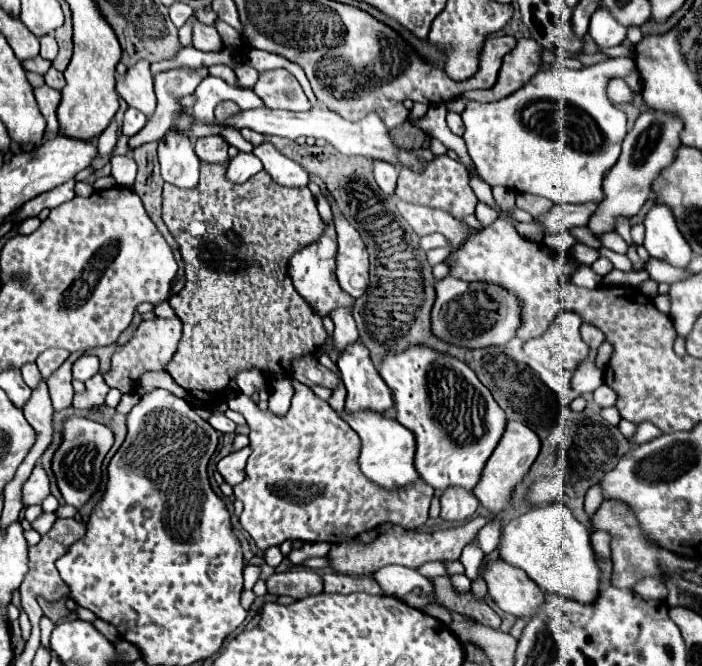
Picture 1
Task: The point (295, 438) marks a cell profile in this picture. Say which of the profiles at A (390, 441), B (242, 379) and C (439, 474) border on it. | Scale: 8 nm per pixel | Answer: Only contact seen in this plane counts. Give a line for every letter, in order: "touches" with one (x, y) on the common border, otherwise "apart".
A: touches (359, 463)
B: touches (243, 393)
C: touches (427, 482)

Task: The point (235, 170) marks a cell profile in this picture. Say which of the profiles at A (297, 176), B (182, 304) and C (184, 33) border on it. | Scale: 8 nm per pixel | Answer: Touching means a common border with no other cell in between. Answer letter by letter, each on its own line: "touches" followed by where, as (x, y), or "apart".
A: touches (259, 159)
B: touches (238, 182)
C: apart

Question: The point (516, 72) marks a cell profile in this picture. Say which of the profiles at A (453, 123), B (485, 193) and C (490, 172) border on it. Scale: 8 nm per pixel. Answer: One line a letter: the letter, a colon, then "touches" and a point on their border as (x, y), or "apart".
A: touches (454, 112)
B: apart
C: touches (500, 98)

